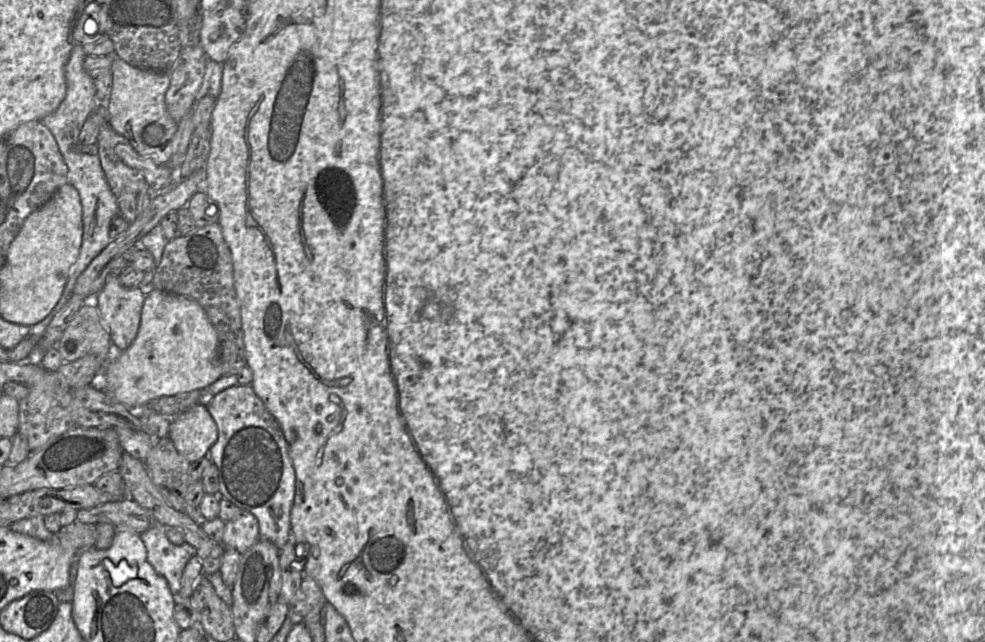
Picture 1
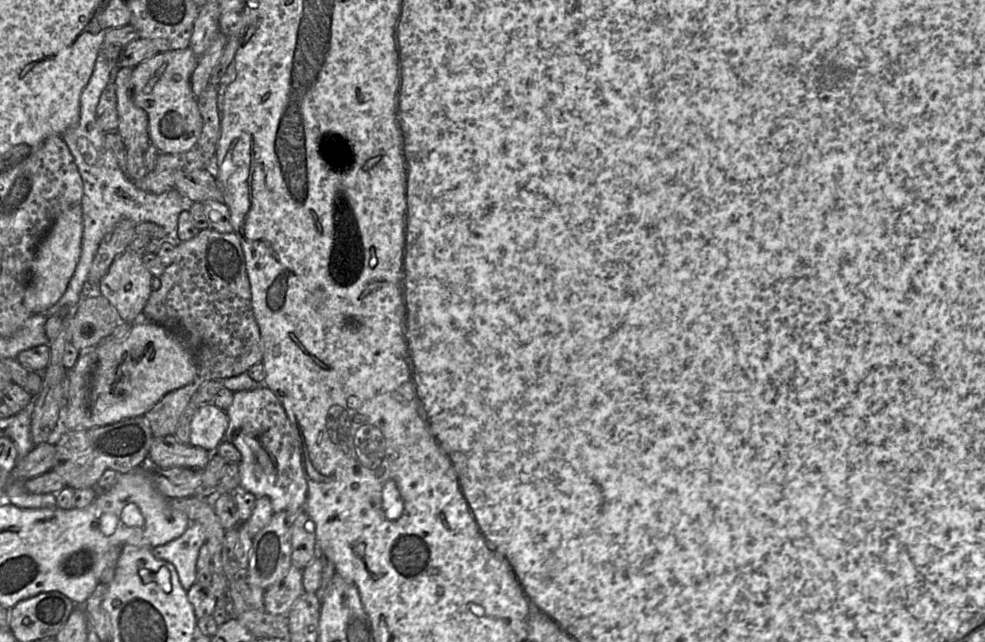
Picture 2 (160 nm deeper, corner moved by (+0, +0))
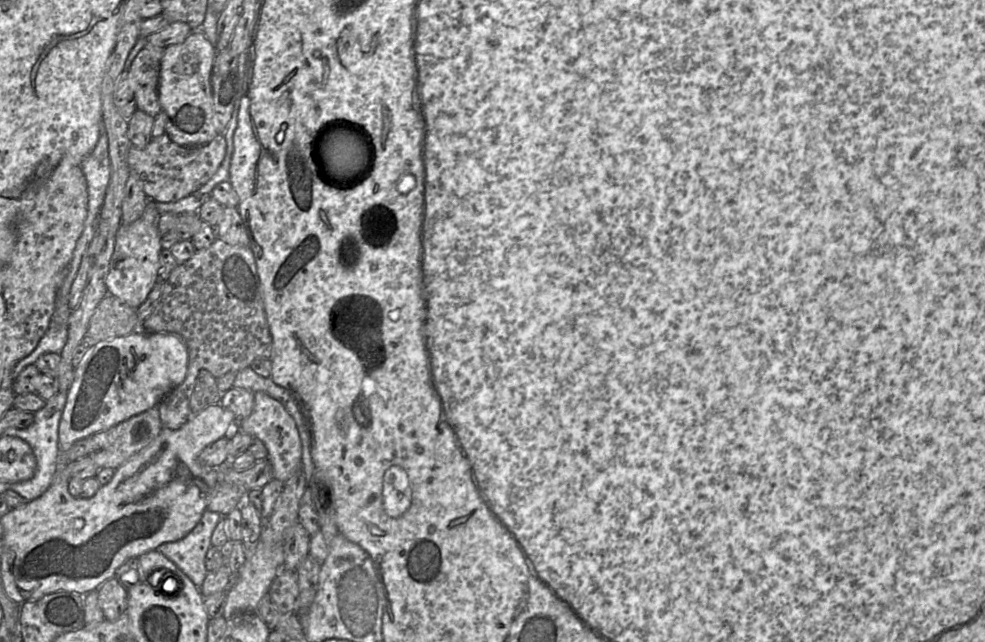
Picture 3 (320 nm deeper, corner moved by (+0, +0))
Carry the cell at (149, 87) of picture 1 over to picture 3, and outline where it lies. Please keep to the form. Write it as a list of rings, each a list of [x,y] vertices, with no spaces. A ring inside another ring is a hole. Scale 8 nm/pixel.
[[[201,30],[192,31],[184,42],[165,48],[159,72],[159,102],[161,110],[167,115],[165,134],[179,146],[202,146],[221,135],[211,88],[216,54],[215,47]]]

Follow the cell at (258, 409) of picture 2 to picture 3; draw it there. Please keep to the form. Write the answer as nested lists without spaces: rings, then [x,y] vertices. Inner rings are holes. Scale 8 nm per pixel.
[[[265,392],[254,393],[254,407],[248,418],[235,424],[237,430],[262,441],[267,449],[273,479],[286,483],[297,472],[302,471],[302,442],[298,427],[285,407]]]

